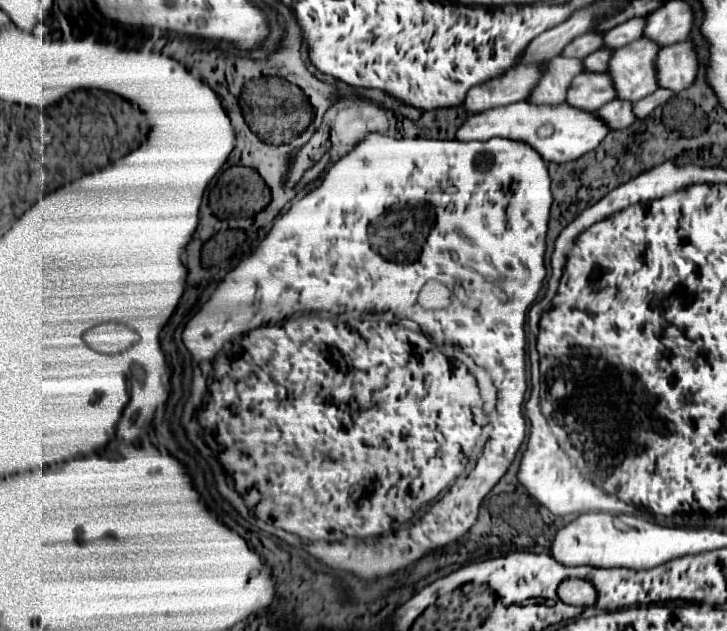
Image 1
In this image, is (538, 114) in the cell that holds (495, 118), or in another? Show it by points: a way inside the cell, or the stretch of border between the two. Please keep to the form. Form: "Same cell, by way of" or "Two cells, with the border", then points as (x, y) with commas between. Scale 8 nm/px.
Same cell, by way of (524, 115)

